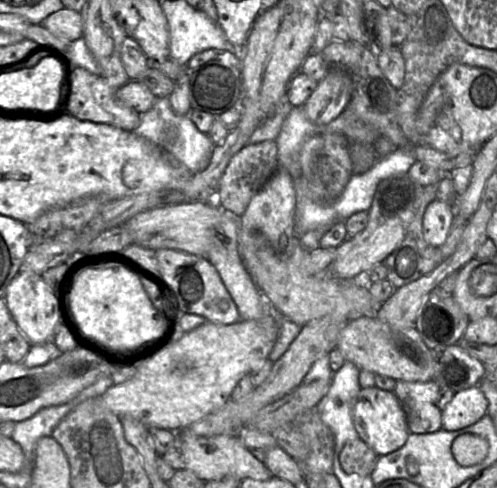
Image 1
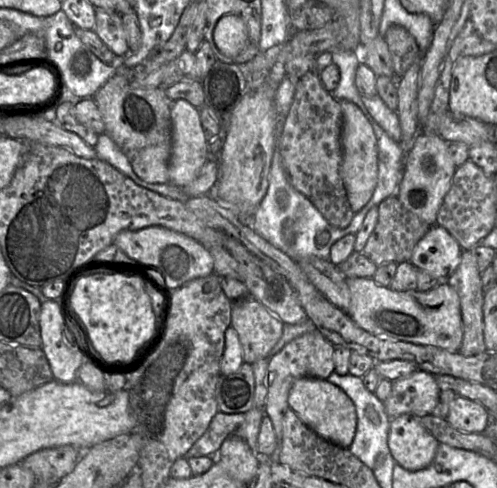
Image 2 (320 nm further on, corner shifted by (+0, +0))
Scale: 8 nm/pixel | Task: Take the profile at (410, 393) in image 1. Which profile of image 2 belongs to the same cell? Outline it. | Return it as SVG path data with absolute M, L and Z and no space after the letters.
M421 369L392 381L391 392L383 401L389 419L403 414L416 417L432 413L440 389L433 375Z

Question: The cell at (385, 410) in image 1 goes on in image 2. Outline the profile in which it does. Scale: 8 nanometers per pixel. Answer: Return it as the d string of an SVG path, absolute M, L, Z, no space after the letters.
M409 414L390 420L387 443L395 462L409 471L429 466L440 444L416 416Z

